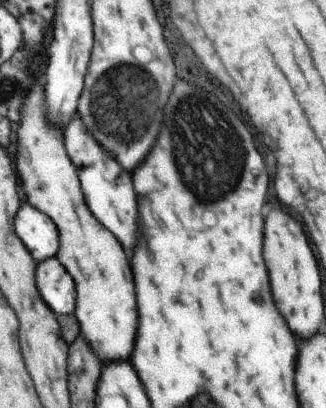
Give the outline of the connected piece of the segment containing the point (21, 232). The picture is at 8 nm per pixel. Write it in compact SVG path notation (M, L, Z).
M30 202L22 204L16 216L16 232L30 248L38 264L58 256L62 248L62 232L58 224L52 220L52 216L38 210Z

